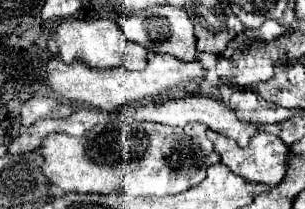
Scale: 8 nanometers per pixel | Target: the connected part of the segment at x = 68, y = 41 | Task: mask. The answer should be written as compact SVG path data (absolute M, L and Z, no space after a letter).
M70 19L62 21L56 27L54 39L60 47L60 59L66 63L82 61L90 69L112 69L112 67L126 67L126 69L144 69L148 63L148 49L142 47L136 41L130 41L122 29L118 29L116 21L110 19L96 19L96 21L84 21L84 19Z

